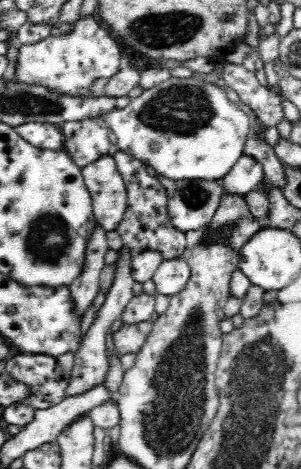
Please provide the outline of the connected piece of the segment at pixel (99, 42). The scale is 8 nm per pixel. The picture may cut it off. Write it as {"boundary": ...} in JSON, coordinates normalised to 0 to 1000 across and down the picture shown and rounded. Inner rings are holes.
{"boundary":[[[316,38],[252,49],[252,64],[206,81],[153,81],[126,98],[73,100],[53,171],[169,183],[226,200],[296,200],[306,173],[399,158],[395,96],[319,49]]]}

